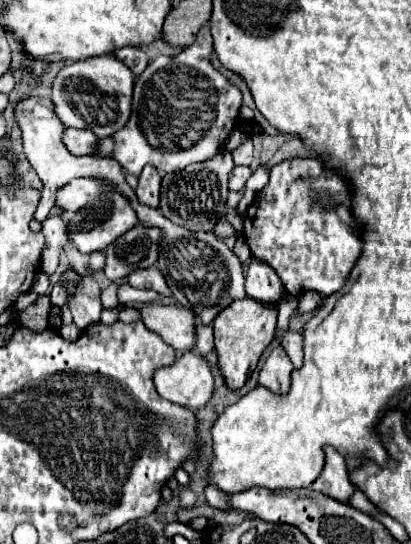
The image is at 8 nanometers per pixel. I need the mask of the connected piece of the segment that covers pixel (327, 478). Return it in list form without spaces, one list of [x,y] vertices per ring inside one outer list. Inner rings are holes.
[[[326,447],[324,451],[326,451],[326,465],[324,465],[324,471],[320,473],[320,477],[312,483],[312,489],[320,491],[328,497],[334,497],[336,501],[348,503],[356,489],[350,481],[346,461],[334,447]]]

